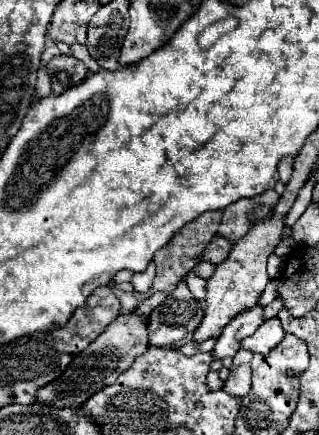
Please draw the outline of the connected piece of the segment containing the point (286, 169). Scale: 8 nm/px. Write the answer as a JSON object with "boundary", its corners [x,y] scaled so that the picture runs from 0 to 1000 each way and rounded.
{"boundary":[[[928,352],[922,356],[897,356],[878,375],[871,375],[871,398],[878,398],[878,416],[897,425],[909,416],[909,402],[915,402],[915,384],[922,384],[922,366],[928,366]]]}

